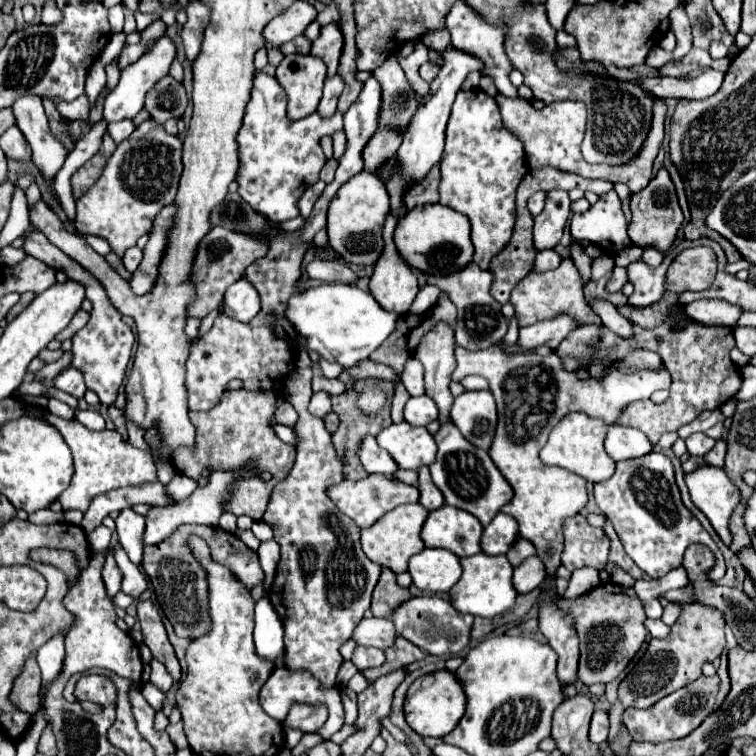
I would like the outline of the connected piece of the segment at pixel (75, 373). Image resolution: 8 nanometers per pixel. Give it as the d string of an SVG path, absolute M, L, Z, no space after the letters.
M74 367L66 369L60 377L56 377L54 387L60 389L60 391L66 391L66 393L70 393L70 395L74 395L76 399L82 399L84 393L86 393L84 377L82 377L82 373L80 373L78 369L74 369Z

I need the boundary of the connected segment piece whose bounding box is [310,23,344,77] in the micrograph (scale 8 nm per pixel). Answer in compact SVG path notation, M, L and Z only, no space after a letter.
M330 23L330 25L322 27L320 37L312 43L310 55L320 57L328 65L326 77L334 77L336 75L338 59L340 59L340 53L342 53L342 45L344 45L344 39L342 39L338 23Z

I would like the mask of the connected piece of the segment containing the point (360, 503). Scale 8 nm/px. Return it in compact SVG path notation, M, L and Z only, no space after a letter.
M372 473L360 481L350 481L350 479L344 479L340 481L338 485L332 485L328 489L328 497L334 501L334 505L344 513L348 515L350 519L354 519L354 523L364 529L364 527L370 527L374 525L380 517L384 517L388 511L392 511L396 505L402 505L402 503L418 503L418 487L414 485L406 485L394 477L386 477L382 473Z

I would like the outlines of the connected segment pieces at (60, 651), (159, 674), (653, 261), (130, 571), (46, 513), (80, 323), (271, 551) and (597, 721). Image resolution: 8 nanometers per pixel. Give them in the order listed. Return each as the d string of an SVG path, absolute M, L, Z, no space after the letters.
M54 635L46 645L38 649L38 665L42 669L42 681L50 681L64 661L64 637Z
M152 661L150 665L152 665L150 681L152 681L160 691L168 691L168 689L174 685L174 681L172 681L172 677L168 675L168 671L164 669L164 665L160 665L158 661Z
M648 248L644 250L641 260L652 267L658 267L664 259L662 252L655 248Z
M124 549L114 551L114 557L116 557L116 563L118 563L118 567L120 567L122 575L124 575L124 579L122 579L122 591L132 595L134 599L138 599L148 589L146 577L140 573L140 569L136 565L130 563L128 555L124 553Z
M40 509L36 513L30 513L28 521L32 521L32 523L58 523L58 521L62 521L62 513L54 513L50 509Z
M80 309L80 311L78 311L78 313L74 315L74 317L72 317L70 325L68 325L68 327L66 327L64 331L60 331L60 333L56 335L56 339L58 339L58 341L64 341L64 339L70 339L70 337L72 337L72 335L74 335L74 333L76 333L78 329L82 329L82 327L86 325L88 317L90 317L90 315L88 315L86 311L82 311L82 309Z
M274 539L262 541L260 549L258 549L258 555L260 555L262 571L264 571L264 587L268 589L272 585L272 577L276 573L276 563L280 559L280 545L276 545Z
M594 711L592 723L590 723L590 741L592 743L604 743L608 739L608 713L606 711Z

